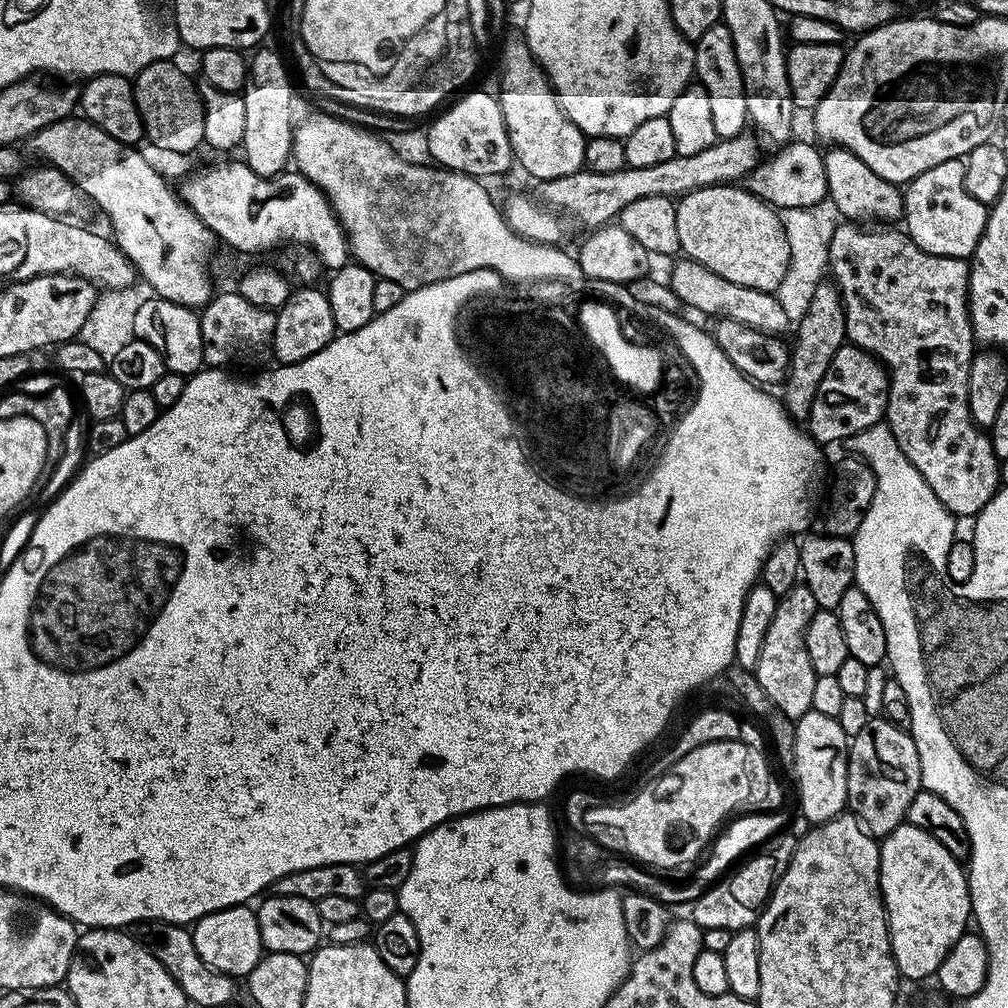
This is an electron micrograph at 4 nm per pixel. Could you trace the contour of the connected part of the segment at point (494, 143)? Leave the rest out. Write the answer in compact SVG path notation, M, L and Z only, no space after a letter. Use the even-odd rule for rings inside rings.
M468 92L457 104L452 104L432 125L427 125L428 149L432 160L450 172L464 172L467 176L485 178L496 176L513 167L514 157L510 146L510 134L506 130L506 118L502 118L502 106L495 95L488 92Z

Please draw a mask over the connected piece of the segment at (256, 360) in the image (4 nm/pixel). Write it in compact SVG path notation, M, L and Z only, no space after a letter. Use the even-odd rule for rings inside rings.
M235 290L217 291L199 313L202 326L202 354L210 368L224 368L228 364L260 364L272 356L272 339L276 312L270 308L246 302Z

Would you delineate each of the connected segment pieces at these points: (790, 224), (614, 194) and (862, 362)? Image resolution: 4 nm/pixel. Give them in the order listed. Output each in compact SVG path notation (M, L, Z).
M830 198L815 203L814 206L782 208L779 209L779 213L783 228L786 230L787 241L790 242L791 262L788 264L786 278L779 283L774 295L788 320L798 322L808 311L814 291L825 279L830 244L842 217Z
M745 130L729 140L717 139L716 143L698 154L676 155L670 158L670 162L662 162L658 166L625 166L622 170L614 170L614 174L598 174L587 170L566 174L566 178L543 181L539 185L538 196L557 213L569 212L578 223L585 224L585 229L595 230L613 223L620 212L626 210L630 202L638 202L638 198L679 198L699 188L708 188L711 184L729 184L746 178L762 160L760 144L750 133Z
M845 342L830 361L818 386L806 431L817 444L847 442L854 434L885 419L888 406L888 369L857 344Z

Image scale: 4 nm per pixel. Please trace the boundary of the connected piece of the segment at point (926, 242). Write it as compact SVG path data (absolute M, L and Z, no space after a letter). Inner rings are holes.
M963 159L947 160L908 181L903 189L903 227L923 252L939 256L971 257L988 221L988 208L964 185ZM908 227L908 228L907 228Z

